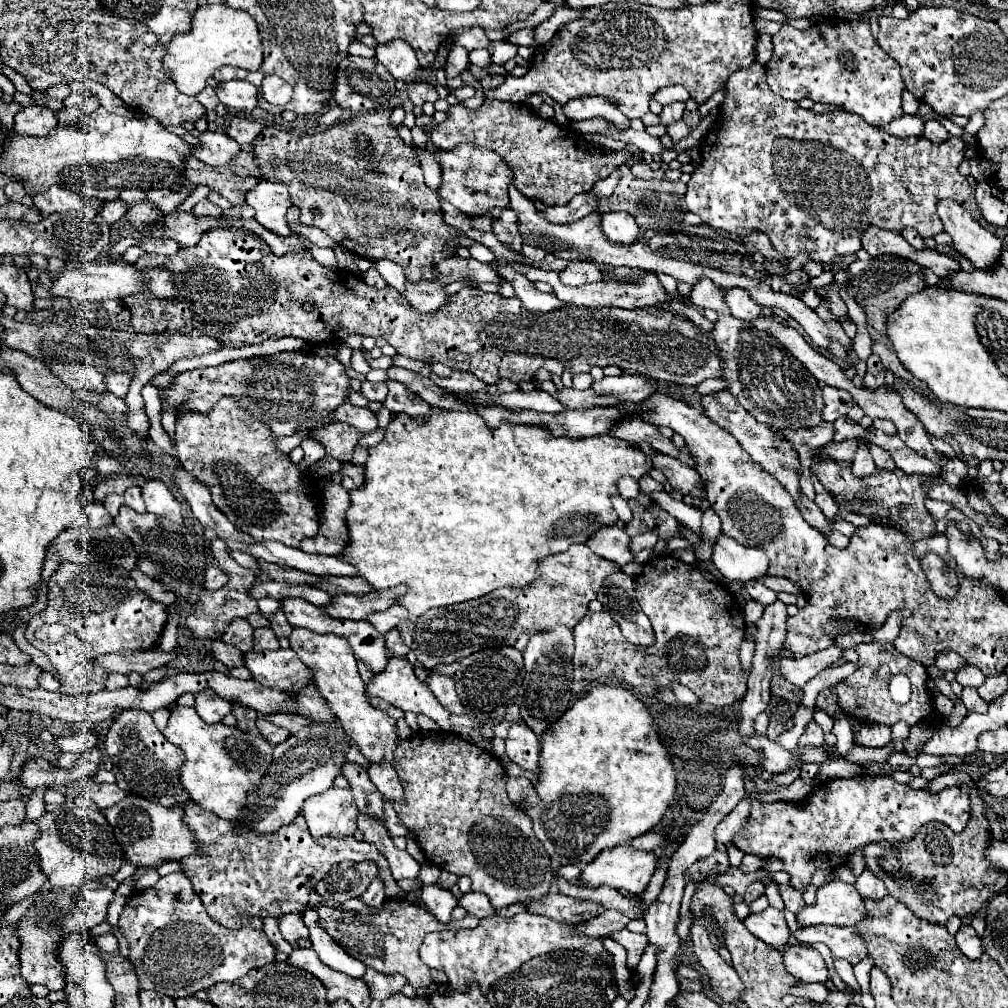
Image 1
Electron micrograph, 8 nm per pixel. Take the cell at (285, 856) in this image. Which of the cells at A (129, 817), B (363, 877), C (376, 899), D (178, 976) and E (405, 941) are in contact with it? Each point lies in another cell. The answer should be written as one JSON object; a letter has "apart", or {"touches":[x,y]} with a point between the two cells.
{"A":{"touches":[192,834]},"B":{"touches":[349,860]},"C":{"touches":[382,887]},"D":{"touches":[206,909]},"E":{"touches":[395,899]}}

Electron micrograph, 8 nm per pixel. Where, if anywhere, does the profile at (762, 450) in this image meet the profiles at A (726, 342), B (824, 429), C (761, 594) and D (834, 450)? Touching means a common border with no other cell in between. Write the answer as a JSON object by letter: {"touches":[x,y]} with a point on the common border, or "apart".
{"A":{"touches":[749,412]},"B":{"touches":[786,440]},"C":"apart","D":"apart"}

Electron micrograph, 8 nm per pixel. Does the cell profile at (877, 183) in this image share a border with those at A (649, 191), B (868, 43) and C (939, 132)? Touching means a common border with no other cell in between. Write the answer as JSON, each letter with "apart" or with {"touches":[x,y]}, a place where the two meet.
{"A":{"touches":[683,197]},"B":{"touches":[772,90]},"C":{"touches":[934,142]}}

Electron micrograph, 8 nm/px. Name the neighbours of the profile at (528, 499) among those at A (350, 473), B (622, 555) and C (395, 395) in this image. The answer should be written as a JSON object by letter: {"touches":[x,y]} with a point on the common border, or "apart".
{"A":{"touches":[362,483]},"B":{"touches":[598,529]},"C":{"touches":[413,418]}}

